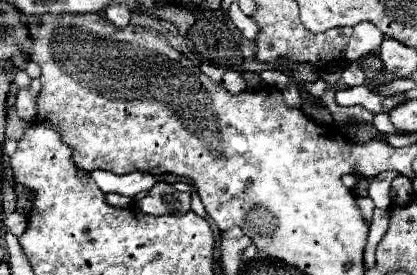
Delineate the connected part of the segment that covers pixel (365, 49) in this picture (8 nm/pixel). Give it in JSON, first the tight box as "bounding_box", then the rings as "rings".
{"bounding_box":[346,22,384,62],"rings":[[[360,22],[354,26],[354,34],[348,42],[348,48],[346,48],[346,58],[350,62],[370,54],[374,48],[380,46],[384,34],[374,26],[374,24],[368,24],[368,22]]]}

